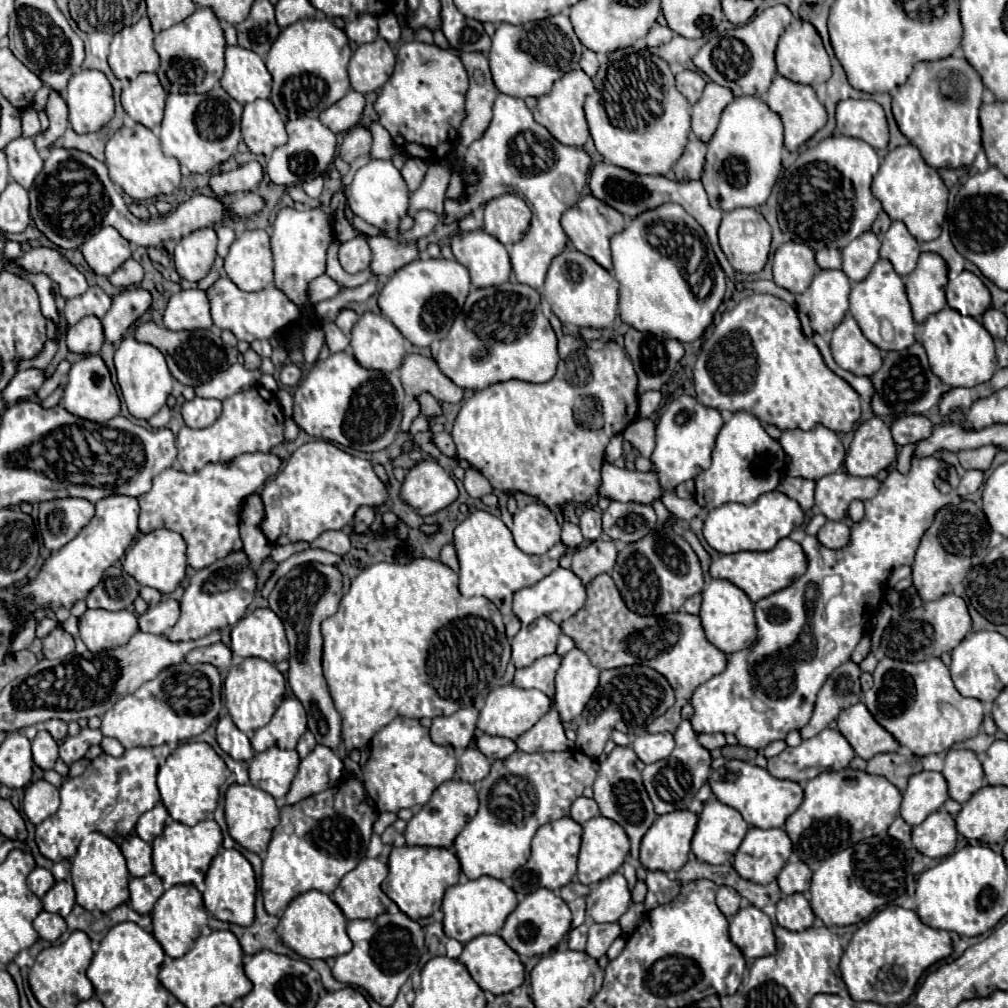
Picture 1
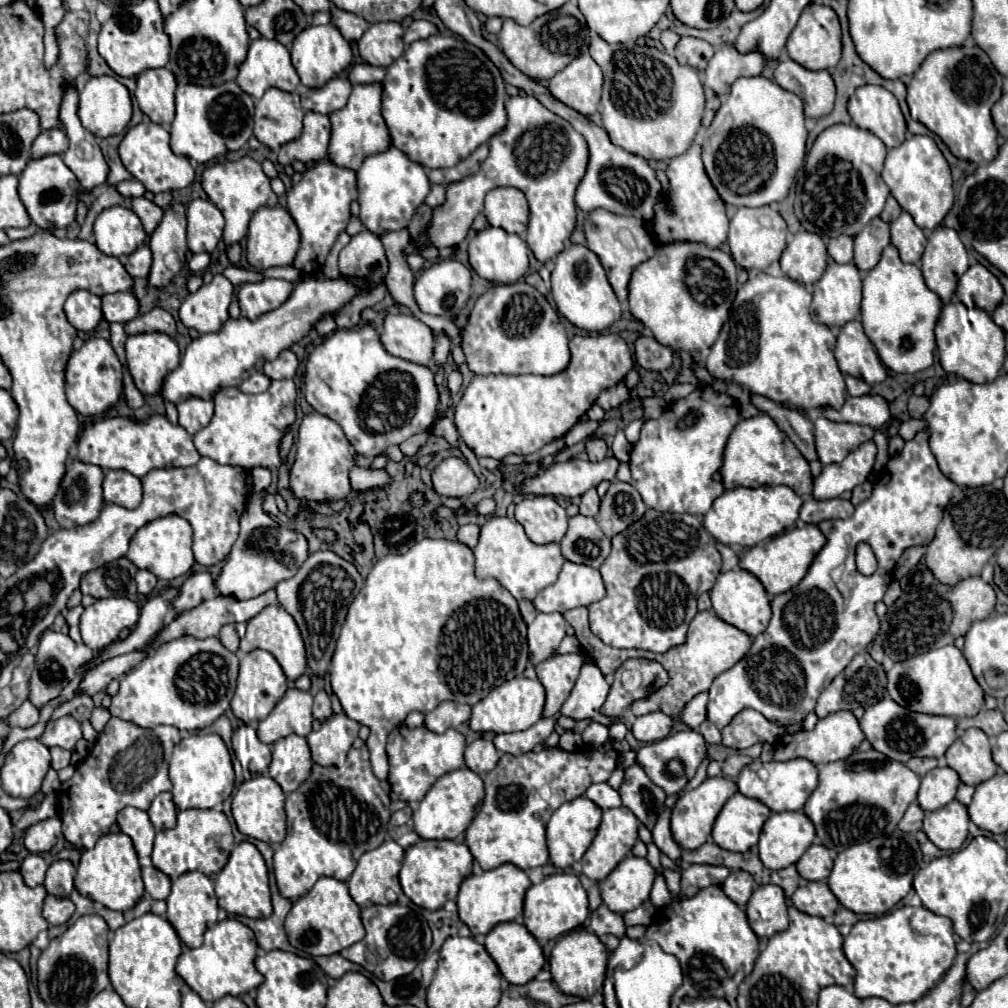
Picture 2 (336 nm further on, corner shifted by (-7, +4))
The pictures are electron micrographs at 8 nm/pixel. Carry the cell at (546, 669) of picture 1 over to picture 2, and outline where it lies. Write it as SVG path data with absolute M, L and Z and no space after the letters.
M564 654L564 656L548 658L540 662L540 666L536 666L538 680L546 688L544 716L552 718L558 714L560 706L564 704L570 690L574 688L582 664L584 660L580 654Z

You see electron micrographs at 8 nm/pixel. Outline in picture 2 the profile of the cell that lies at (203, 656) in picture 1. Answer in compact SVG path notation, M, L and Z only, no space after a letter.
M234 624L224 626L224 628L220 630L220 640L222 640L222 644L224 644L228 650L236 652L236 650L238 650L238 642L240 642L238 632L236 632L236 626L234 626Z

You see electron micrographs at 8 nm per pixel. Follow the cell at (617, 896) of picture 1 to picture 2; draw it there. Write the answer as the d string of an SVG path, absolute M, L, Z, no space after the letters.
M624 858L602 882L602 900L612 912L630 912L650 898L654 878L656 870L646 858Z

